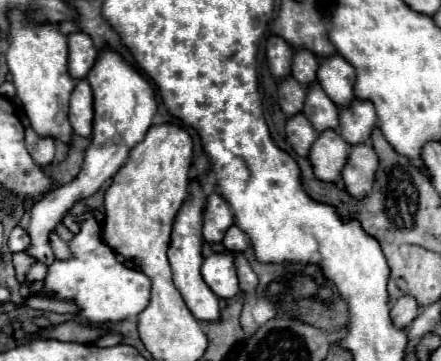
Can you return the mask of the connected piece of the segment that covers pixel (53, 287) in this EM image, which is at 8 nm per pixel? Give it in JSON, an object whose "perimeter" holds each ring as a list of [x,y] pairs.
{"perimeter":[[[91,212],[75,216],[75,222],[79,224],[79,232],[69,240],[71,258],[55,260],[51,268],[47,268],[43,288],[39,292],[31,292],[29,296],[71,302],[77,306],[77,314],[91,326],[119,324],[141,314],[141,310],[149,306],[151,278],[117,260],[117,254],[103,242],[101,224]]]}

